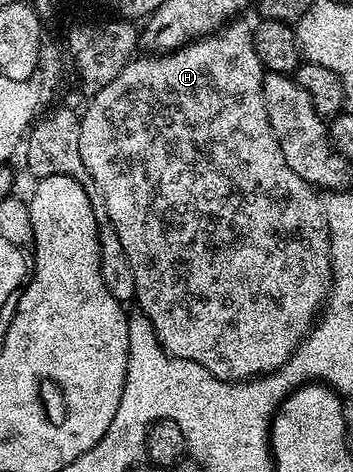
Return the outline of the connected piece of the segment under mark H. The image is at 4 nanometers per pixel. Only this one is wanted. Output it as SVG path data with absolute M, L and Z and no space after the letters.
M235 19L217 29L216 32L209 33L207 37L200 37L189 41L187 45L181 45L174 53L135 56L134 60L124 67L124 71L120 71L120 75L116 75L116 79L112 79L112 83L108 83L89 98L90 106L87 107L86 114L83 112L80 117L80 159L84 159L84 167L88 167L88 175L92 175L92 179L96 179L96 187L100 187L100 191L104 195L104 207L108 207L108 219L112 219L112 227L116 227L116 235L120 239L120 247L124 247L124 255L132 267L132 275L136 275L134 296L137 308L152 323L156 339L162 344L166 353L180 359L188 359L192 363L200 363L200 367L204 367L222 381L253 381L254 378L263 377L264 374L276 371L281 367L293 355L300 342L309 335L310 330L314 328L323 312L326 298L330 295L330 282L334 279L330 262L330 232L326 222L326 212L322 206L323 198L319 196L314 186L309 185L304 179L300 179L300 175L296 175L292 171L292 167L288 167L284 163L280 143L276 143L276 135L272 135L272 123L268 123L268 111L264 111L263 76L264 70L260 63L260 55L256 55L256 47L254 46L253 28L249 24L246 26L242 19Z

